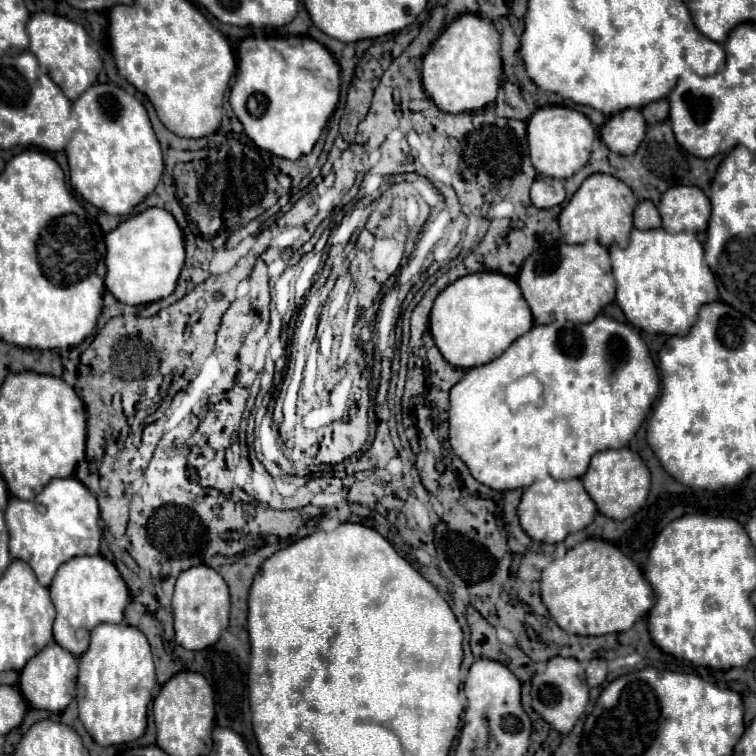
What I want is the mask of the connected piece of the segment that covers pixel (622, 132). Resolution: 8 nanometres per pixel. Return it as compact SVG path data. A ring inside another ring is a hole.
M628 108L614 114L602 128L602 142L616 154L634 154L646 134L646 120L640 110Z

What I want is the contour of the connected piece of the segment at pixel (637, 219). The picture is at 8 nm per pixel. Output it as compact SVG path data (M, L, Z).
M644 200L644 202L640 202L636 206L636 210L634 210L634 226L636 228L660 228L662 226L658 208L650 200Z

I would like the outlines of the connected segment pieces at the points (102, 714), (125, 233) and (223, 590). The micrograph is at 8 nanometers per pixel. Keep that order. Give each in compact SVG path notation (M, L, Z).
M98 624L92 630L90 648L80 656L78 712L84 728L100 746L116 746L138 740L146 730L146 712L156 684L154 660L146 636L124 624Z
M148 208L106 234L106 288L124 304L140 306L170 296L184 266L184 236L164 208Z
M194 566L178 576L172 606L174 606L176 642L186 650L204 650L212 646L214 642L218 642L222 630L228 628L228 608L230 608L228 586L224 578L208 566Z

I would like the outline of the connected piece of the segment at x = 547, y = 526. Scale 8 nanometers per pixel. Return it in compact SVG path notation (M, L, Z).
M546 476L524 490L518 506L518 518L522 530L532 540L540 540L546 544L558 544L568 534L584 530L594 520L594 516L596 516L596 504L594 500L590 500L588 492L582 488L582 482L578 478L554 480L552 476Z

